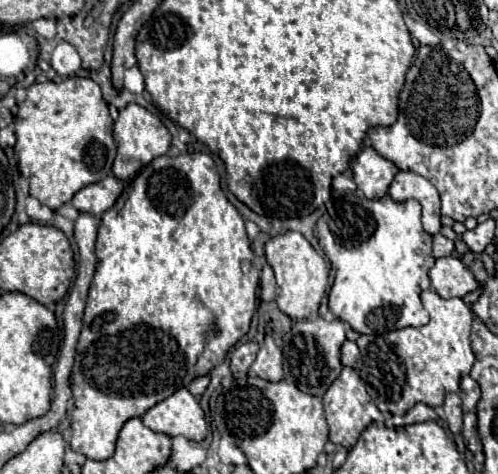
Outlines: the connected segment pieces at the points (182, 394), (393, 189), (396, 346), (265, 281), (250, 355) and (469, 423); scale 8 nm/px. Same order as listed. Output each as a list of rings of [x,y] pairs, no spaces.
[[[179,388],[175,394],[147,410],[141,418],[145,426],[167,436],[185,436],[203,442],[207,434],[205,414],[187,388]]]
[[[399,172],[395,176],[395,182],[389,186],[389,196],[395,202],[405,202],[409,198],[417,200],[422,207],[421,223],[425,232],[435,236],[441,230],[441,204],[439,204],[439,194],[435,186],[415,174],[415,172]]]
[[[425,290],[421,292],[421,302],[429,312],[429,324],[421,328],[403,328],[403,330],[393,330],[385,334],[371,334],[371,336],[359,336],[357,346],[361,350],[361,362],[359,362],[359,376],[367,386],[369,396],[373,402],[387,412],[403,416],[407,410],[411,410],[415,404],[423,402],[431,408],[441,406],[443,398],[447,392],[459,392],[459,382],[465,374],[469,374],[475,356],[469,346],[469,334],[471,334],[471,324],[473,324],[473,312],[471,308],[461,300],[461,298],[441,298],[435,290]]]
[[[265,264],[260,271],[259,278],[259,294],[260,299],[263,302],[271,302],[276,298],[276,288],[277,284],[275,281],[275,276],[273,276],[273,270],[271,270],[271,266],[269,264]]]
[[[245,342],[245,344],[239,344],[237,348],[233,348],[233,352],[231,352],[231,372],[233,374],[247,372],[251,362],[257,356],[257,350],[259,350],[257,342]]]
[[[465,414],[463,438],[465,438],[467,448],[469,448],[473,454],[481,454],[481,440],[479,440],[479,434],[477,434],[477,420],[475,420],[475,414]]]

